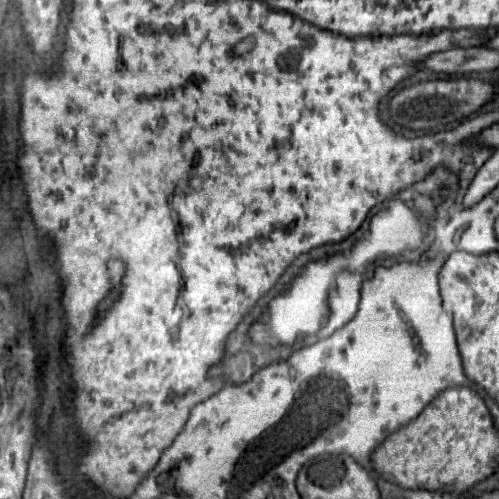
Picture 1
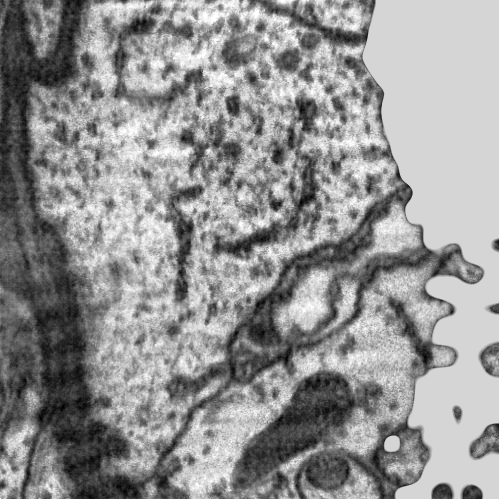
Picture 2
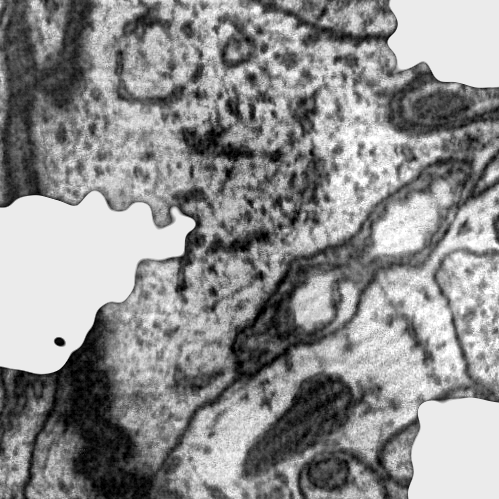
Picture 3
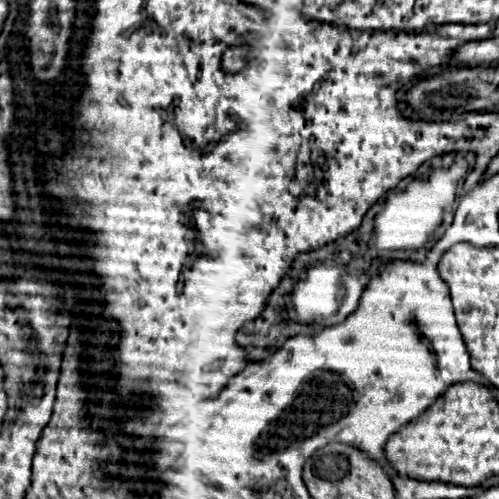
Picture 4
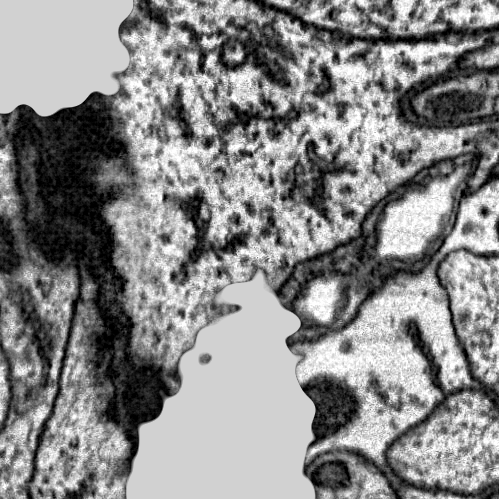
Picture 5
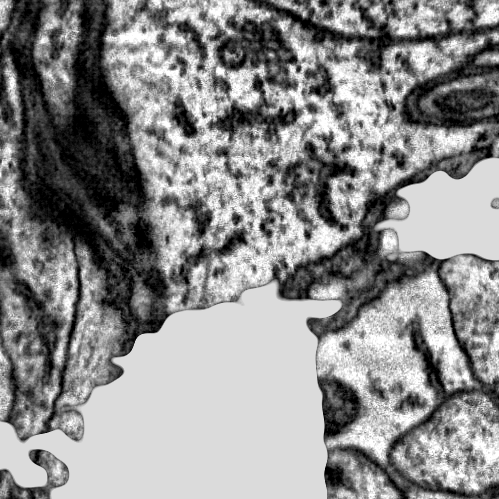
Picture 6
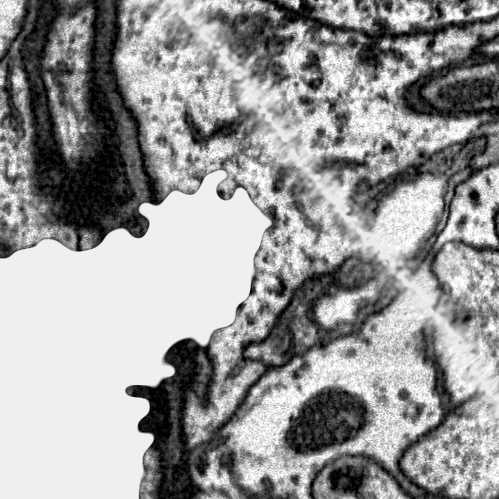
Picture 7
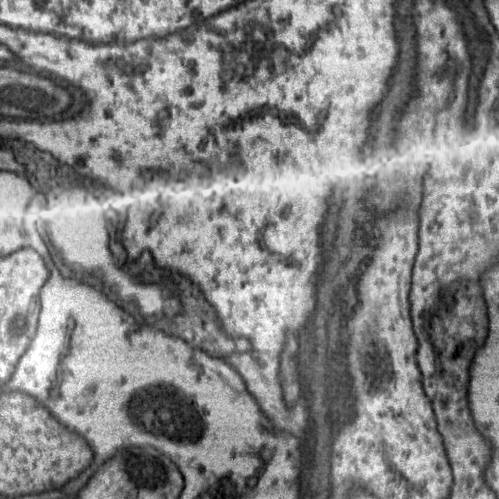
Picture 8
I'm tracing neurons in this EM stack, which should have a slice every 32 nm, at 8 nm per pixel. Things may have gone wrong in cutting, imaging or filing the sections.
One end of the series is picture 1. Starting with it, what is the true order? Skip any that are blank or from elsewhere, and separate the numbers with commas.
1, 2, 3, 4, 5, 6, 7, 8

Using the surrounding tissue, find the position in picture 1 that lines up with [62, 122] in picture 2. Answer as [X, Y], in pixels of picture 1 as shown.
[62, 122]

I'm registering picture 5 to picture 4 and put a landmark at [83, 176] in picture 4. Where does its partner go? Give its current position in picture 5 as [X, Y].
[84, 169]

